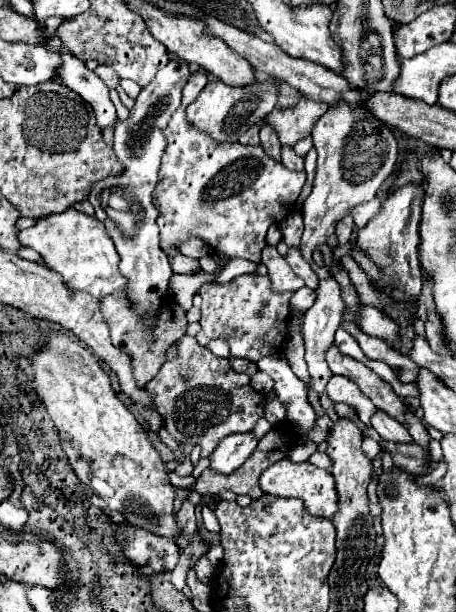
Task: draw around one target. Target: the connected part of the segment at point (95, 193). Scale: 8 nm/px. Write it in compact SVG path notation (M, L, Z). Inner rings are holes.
M172 57L170 63L156 73L156 79L152 79L152 83L140 91L134 107L130 109L130 117L118 121L114 127L113 150L124 167L124 173L98 181L88 197L96 211L96 219L104 223L106 233L114 241L114 247L120 255L120 273L128 279L126 293L130 307L132 311L136 311L136 315L140 315L146 331L152 331L152 327L156 327L156 315L160 315L160 307L168 297L168 281L172 275L172 267L160 251L160 231L156 225L158 209L152 203L152 191L158 183L160 157L166 149L164 129L168 127L172 113L182 103L182 89L184 83L188 83L188 75L188 63ZM130 141L140 141L140 147L130 147ZM114 197L122 197L124 201L128 201L128 213L134 211L134 227L130 227L130 237L124 237L122 231L118 231L116 223L108 217L108 207L112 207Z

